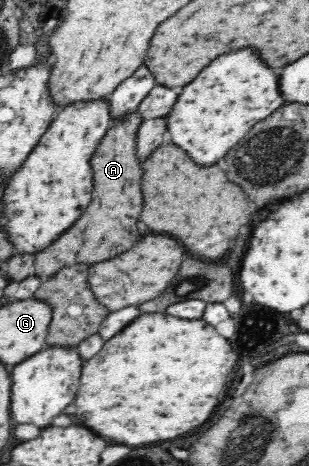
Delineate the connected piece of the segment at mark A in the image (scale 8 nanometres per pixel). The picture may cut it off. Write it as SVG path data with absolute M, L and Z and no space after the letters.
M137 109L122 115L120 119L116 119L116 123L109 126L100 146L92 153L92 201L79 219L76 219L56 241L52 241L46 249L36 254L36 274L43 280L60 271L62 267L74 263L93 265L112 259L140 241L142 235L136 225L142 211L142 167L137 154L137 131L143 121Z

